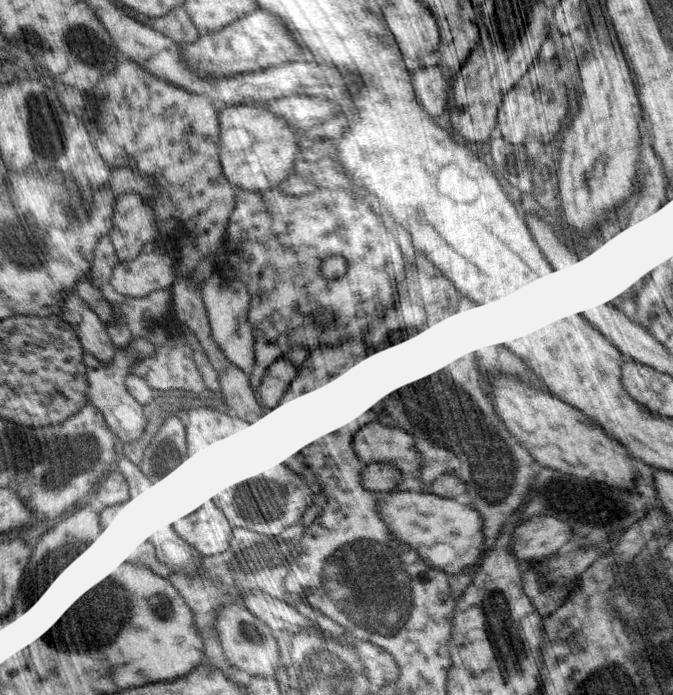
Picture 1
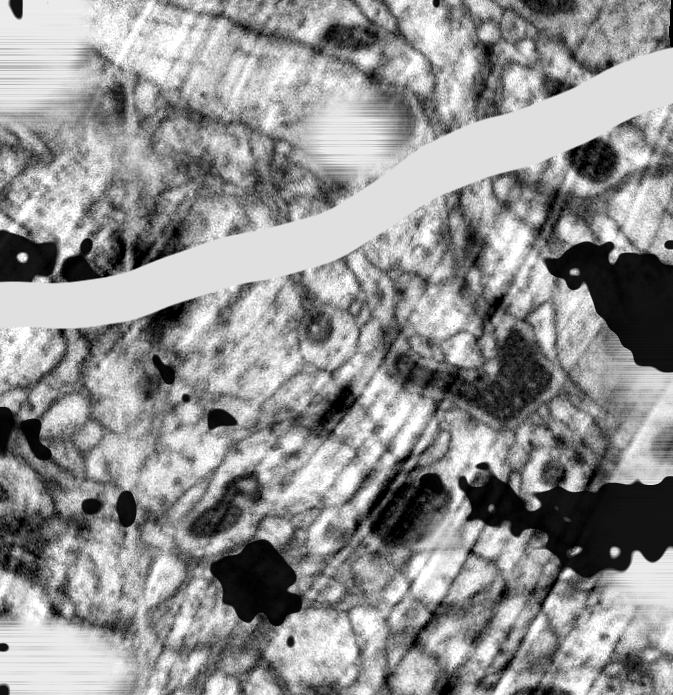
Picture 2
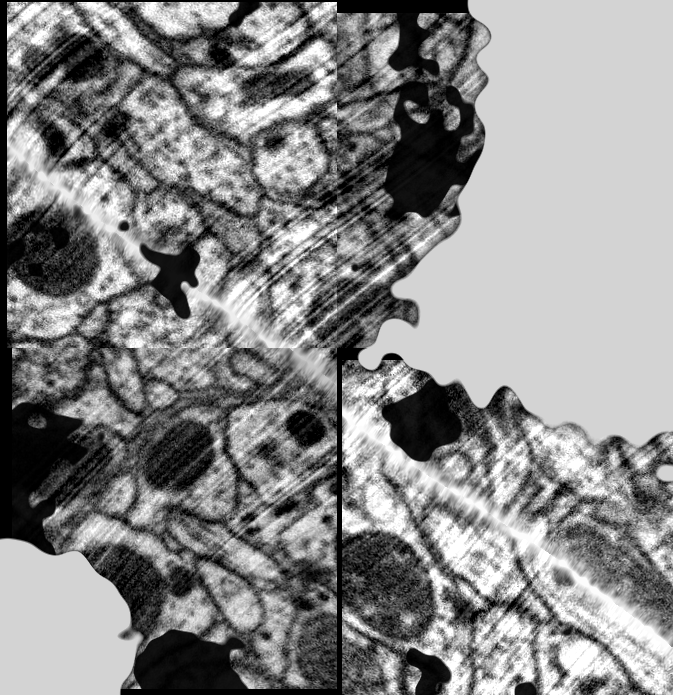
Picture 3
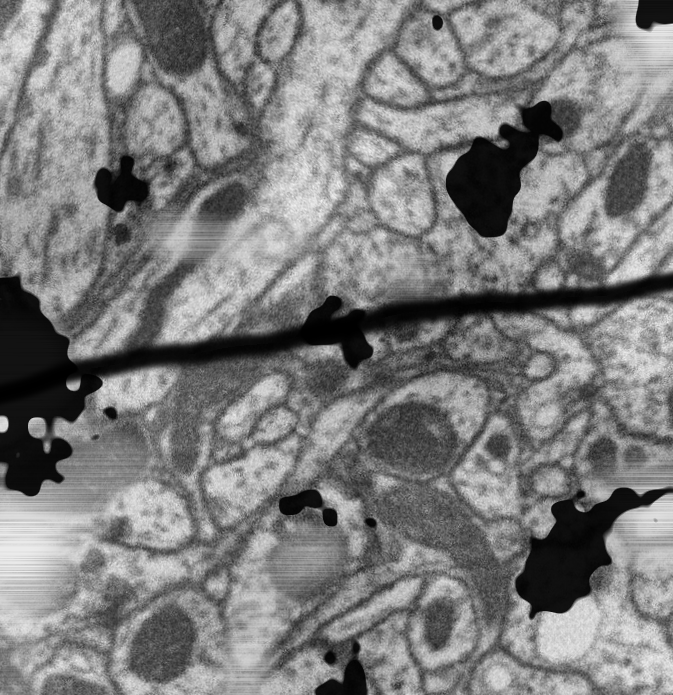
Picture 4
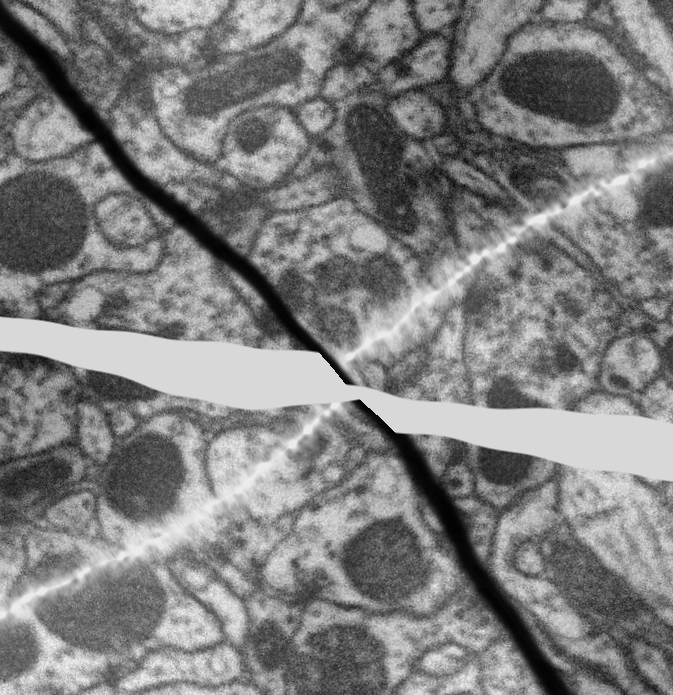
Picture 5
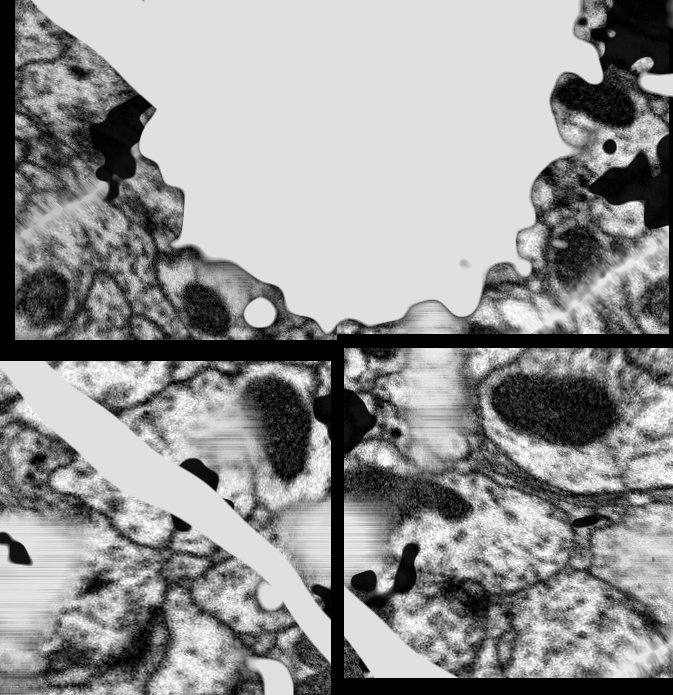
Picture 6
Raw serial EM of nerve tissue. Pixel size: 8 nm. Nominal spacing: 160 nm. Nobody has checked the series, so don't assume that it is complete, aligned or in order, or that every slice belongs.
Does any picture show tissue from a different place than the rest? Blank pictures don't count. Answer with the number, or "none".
2

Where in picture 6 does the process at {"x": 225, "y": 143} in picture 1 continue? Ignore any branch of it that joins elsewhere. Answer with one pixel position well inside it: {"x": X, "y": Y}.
{"x": 274, "y": 408}

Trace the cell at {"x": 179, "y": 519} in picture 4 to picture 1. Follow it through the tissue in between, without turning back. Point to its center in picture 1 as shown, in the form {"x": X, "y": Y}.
{"x": 540, "y": 539}

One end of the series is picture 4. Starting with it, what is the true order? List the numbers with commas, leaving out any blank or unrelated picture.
4, 1, 3, 5, 6

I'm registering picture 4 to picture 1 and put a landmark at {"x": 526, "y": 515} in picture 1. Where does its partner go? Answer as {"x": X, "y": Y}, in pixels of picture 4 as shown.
{"x": 150, "y": 483}

